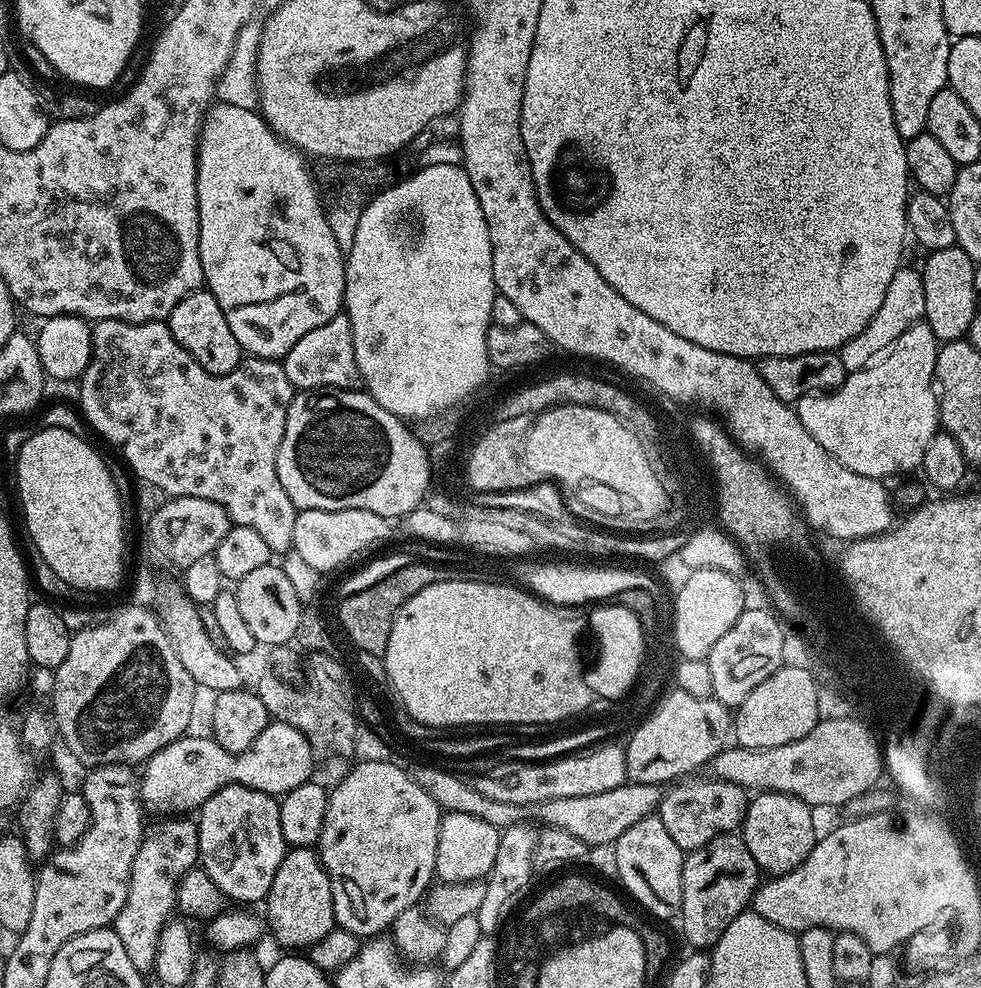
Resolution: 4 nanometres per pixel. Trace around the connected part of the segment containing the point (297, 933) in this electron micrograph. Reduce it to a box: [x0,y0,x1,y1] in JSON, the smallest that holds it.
[266,847,337,950]

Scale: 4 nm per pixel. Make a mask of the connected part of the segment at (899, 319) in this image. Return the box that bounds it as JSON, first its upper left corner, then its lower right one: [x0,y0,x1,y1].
[838,266,926,373]

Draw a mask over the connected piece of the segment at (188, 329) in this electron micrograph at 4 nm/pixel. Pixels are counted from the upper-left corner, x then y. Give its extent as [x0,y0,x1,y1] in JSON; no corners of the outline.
[166,290,242,376]

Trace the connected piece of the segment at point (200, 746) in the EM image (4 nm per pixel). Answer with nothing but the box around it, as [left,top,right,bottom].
[139,723,314,817]

